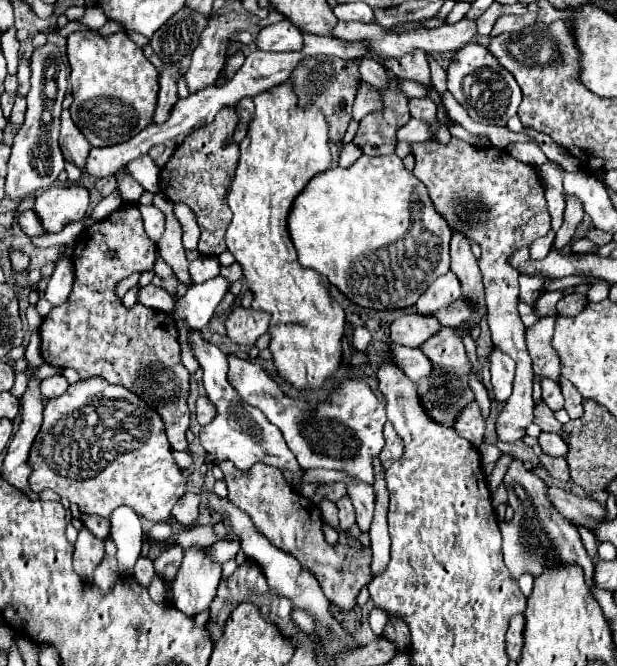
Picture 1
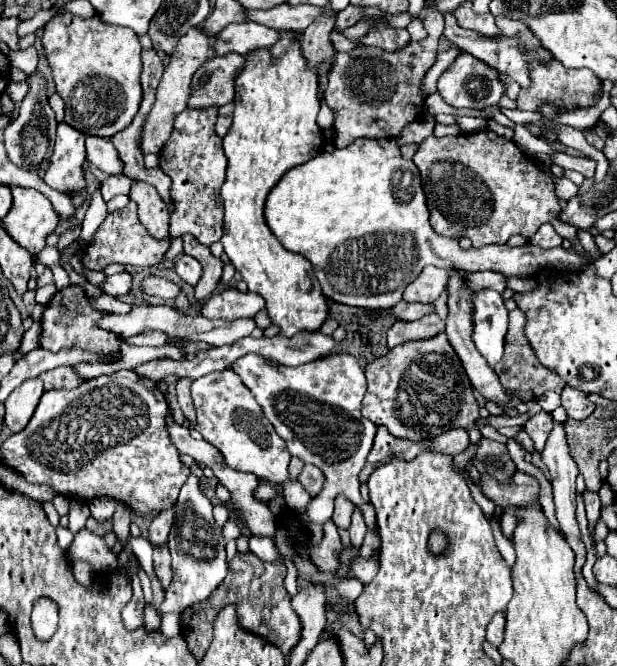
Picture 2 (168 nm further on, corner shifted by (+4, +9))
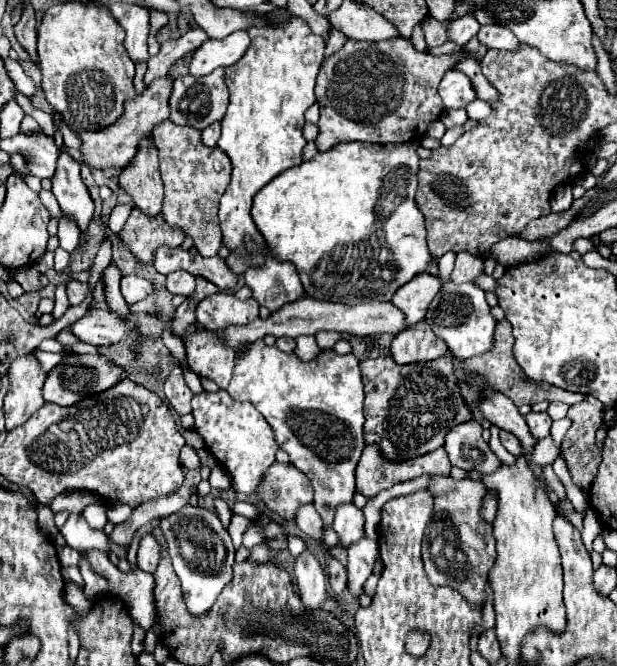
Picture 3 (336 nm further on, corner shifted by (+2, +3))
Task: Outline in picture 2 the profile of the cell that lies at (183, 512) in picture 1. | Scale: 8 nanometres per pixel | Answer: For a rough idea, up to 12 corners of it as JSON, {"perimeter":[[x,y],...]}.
{"perimeter":[[174,508],[164,510],[148,528],[152,546],[168,542]]}

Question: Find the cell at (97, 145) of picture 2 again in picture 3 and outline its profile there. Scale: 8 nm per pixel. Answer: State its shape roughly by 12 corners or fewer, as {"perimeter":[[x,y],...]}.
{"perimeter":[[60,124],[64,144],[68,148],[82,148],[80,140],[66,124]]}

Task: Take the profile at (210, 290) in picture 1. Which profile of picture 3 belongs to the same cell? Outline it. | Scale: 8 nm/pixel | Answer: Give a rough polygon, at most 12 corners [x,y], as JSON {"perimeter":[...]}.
{"perimeter":[[122,276],[120,288],[128,304],[156,292],[140,276]]}

